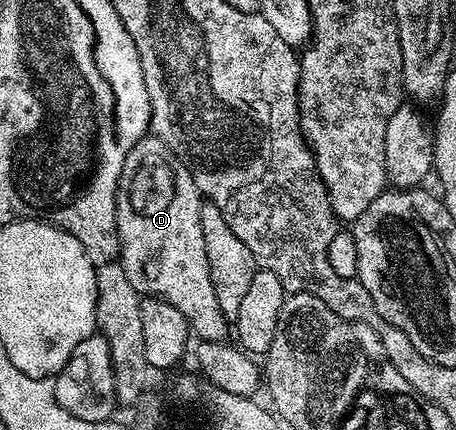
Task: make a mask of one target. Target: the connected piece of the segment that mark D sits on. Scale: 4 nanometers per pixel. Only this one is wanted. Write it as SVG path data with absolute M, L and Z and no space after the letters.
M148 134L132 146L123 163L115 195L115 217L119 231L118 263L122 264L125 278L133 282L136 292L160 296L171 307L168 309L185 317L194 335L196 332L201 339L214 341L215 328L228 327L229 322L225 314L221 314L221 306L217 306L217 294L213 294L209 258L205 254L203 208L205 204L190 167L176 155L166 139L159 137L158 140L154 134Z

